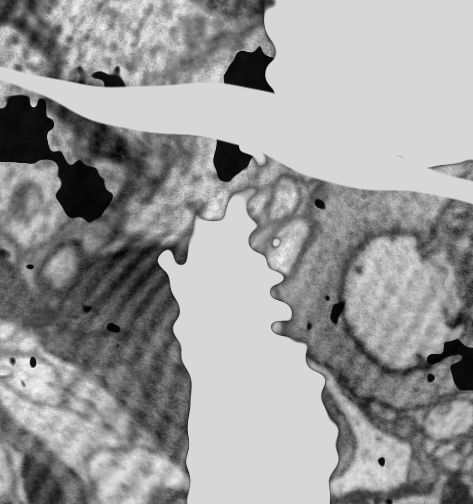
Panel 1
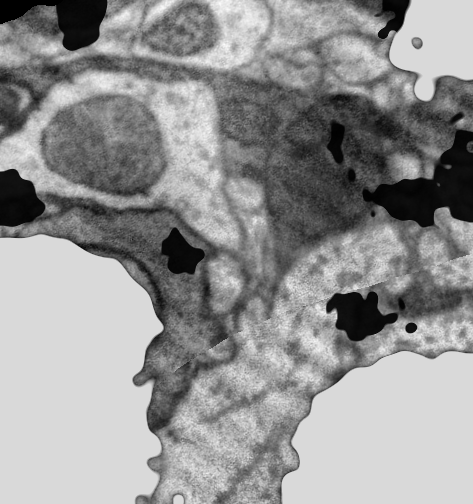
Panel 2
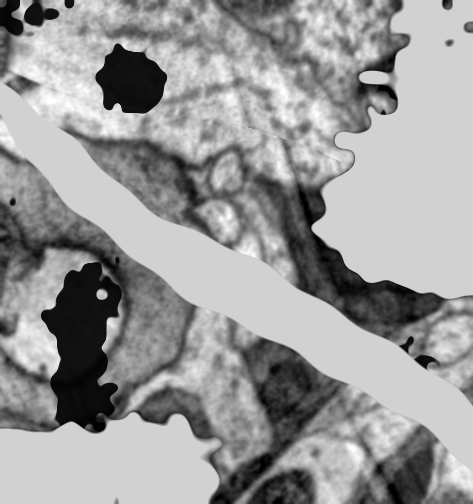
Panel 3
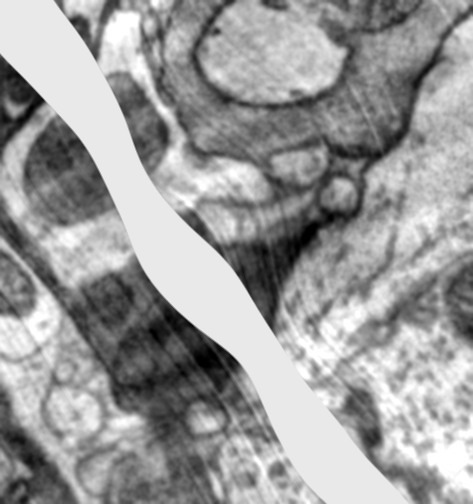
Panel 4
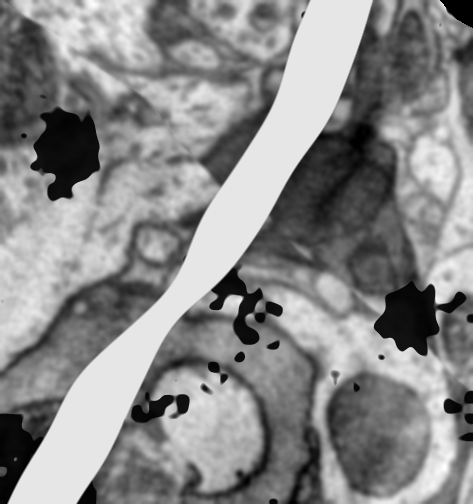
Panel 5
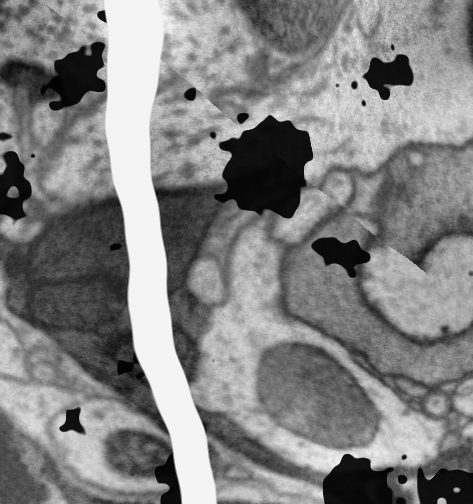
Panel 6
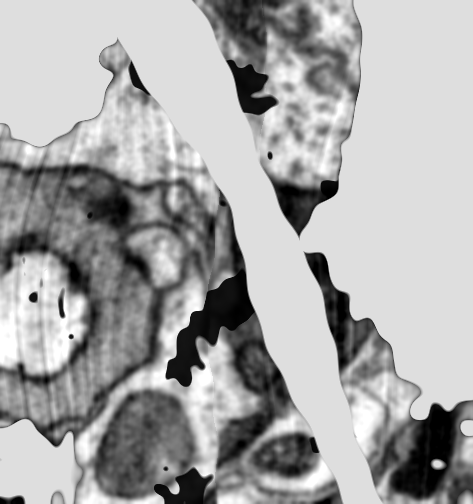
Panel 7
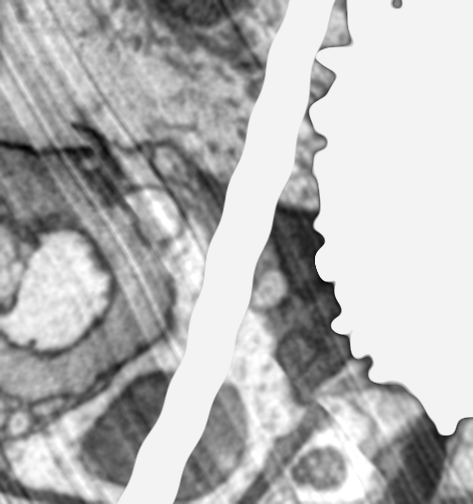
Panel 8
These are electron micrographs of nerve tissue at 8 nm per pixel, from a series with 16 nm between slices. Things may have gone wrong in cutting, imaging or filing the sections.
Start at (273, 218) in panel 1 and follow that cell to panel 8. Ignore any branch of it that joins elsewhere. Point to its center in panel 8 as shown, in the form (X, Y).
(169, 163)

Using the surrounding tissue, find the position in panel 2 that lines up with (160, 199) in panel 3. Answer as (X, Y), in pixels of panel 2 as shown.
(189, 346)

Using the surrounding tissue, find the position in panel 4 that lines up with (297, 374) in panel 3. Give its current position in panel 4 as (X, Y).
(120, 315)

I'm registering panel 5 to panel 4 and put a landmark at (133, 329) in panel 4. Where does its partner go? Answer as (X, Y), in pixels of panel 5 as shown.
(354, 227)

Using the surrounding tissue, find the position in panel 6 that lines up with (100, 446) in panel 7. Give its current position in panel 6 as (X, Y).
(368, 400)

